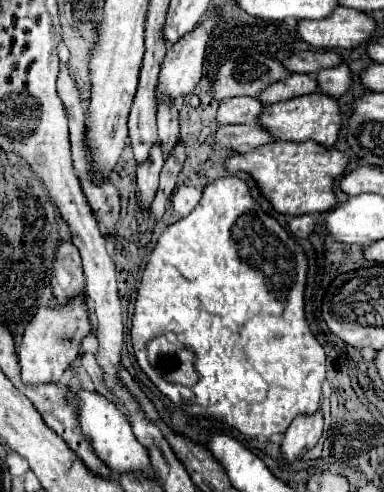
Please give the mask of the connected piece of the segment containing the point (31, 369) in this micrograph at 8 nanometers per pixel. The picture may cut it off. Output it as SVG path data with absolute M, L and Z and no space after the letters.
M76 294L72 300L68 300L68 304L62 304L58 308L38 308L24 330L22 346L18 352L22 380L26 384L58 382L70 362L78 356L78 346L88 334L92 334L92 324L86 294Z

